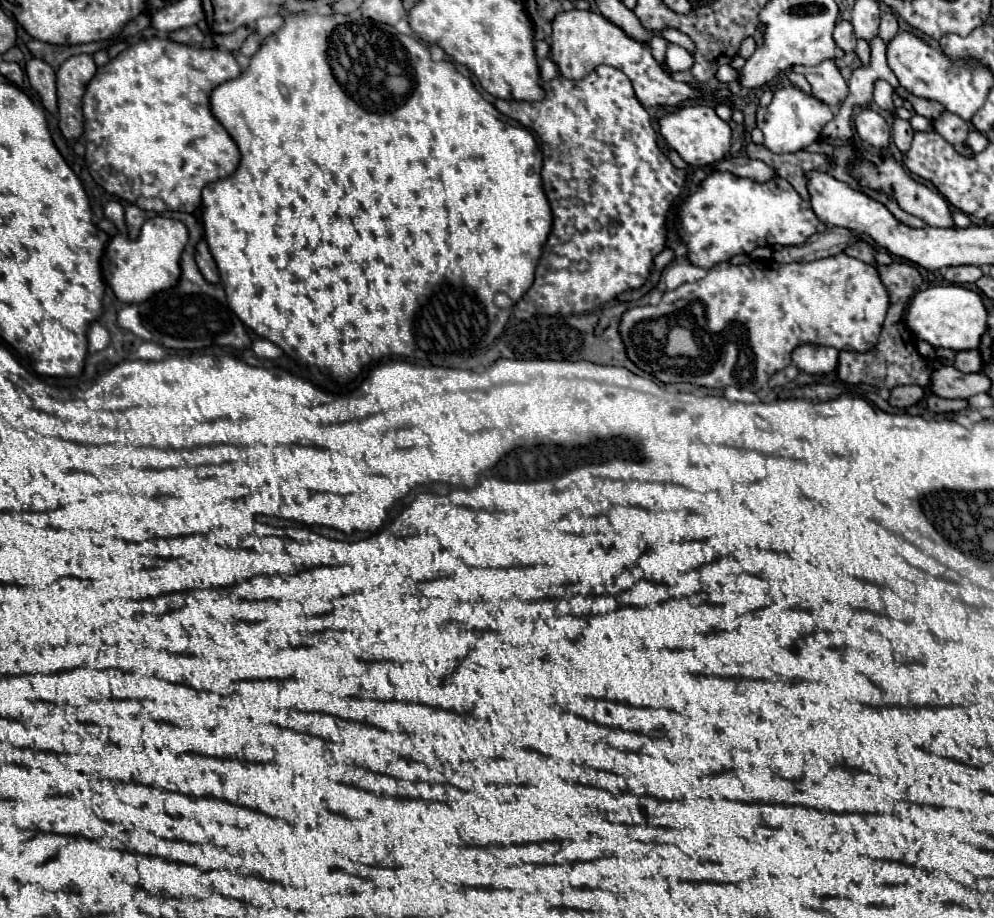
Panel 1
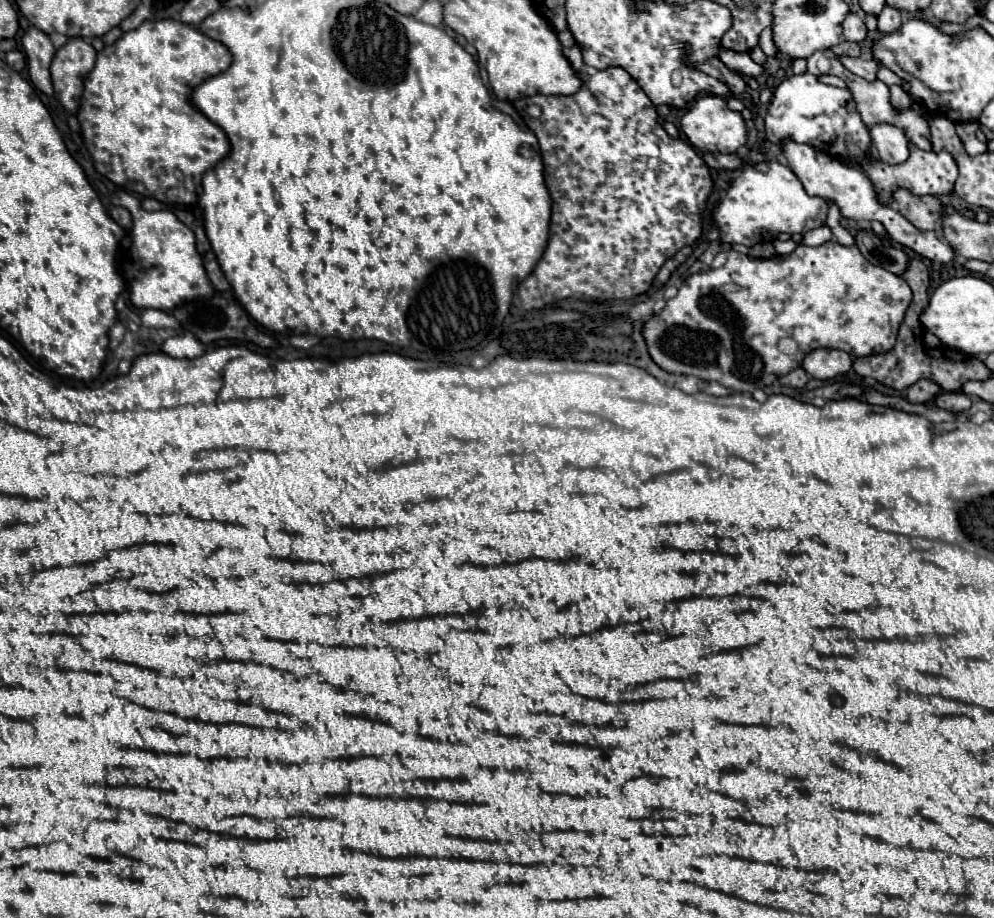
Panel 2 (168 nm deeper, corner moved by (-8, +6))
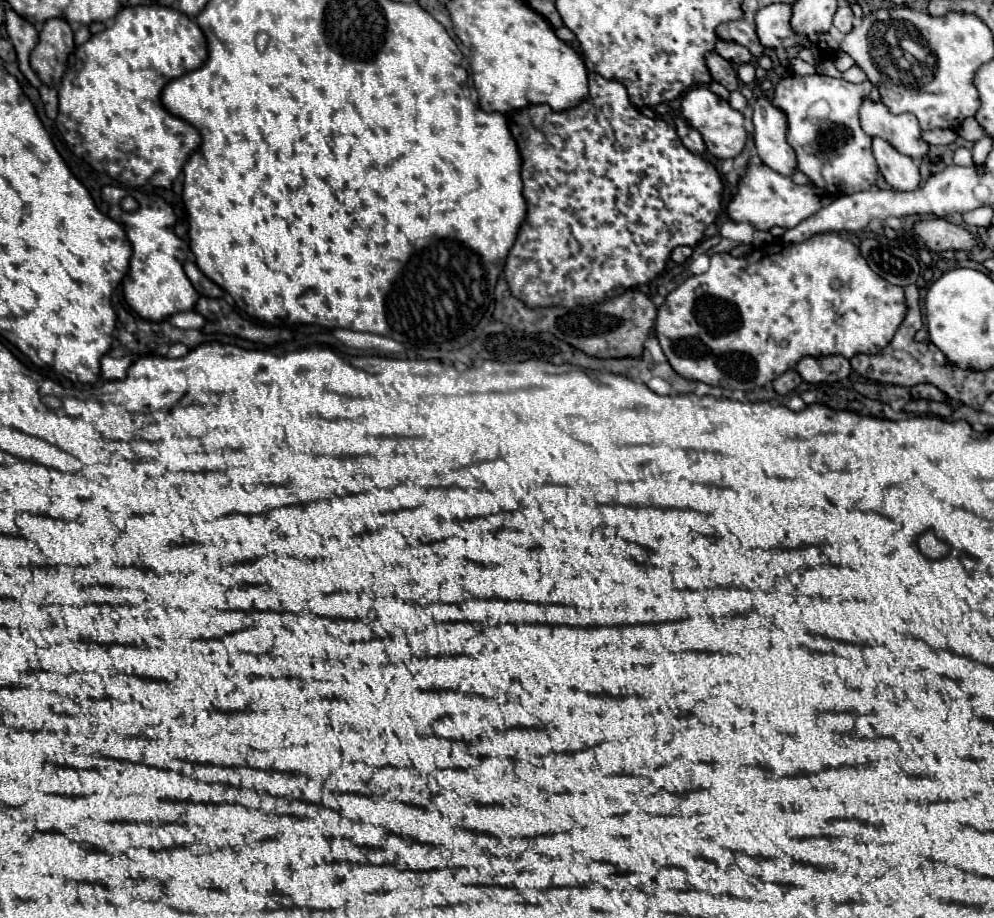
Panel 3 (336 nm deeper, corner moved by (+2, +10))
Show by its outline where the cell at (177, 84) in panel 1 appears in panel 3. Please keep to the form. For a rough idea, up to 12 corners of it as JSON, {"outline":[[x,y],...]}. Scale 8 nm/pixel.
{"outline":[[123,8],[69,58],[57,128],[113,180],[171,188],[201,146],[161,104],[197,22]]}

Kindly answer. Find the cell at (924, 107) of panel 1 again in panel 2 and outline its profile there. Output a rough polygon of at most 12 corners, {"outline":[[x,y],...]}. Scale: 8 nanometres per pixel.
{"outline":[[879,68],[877,78],[887,86],[899,84],[905,90],[909,84],[897,78],[889,68]]}

